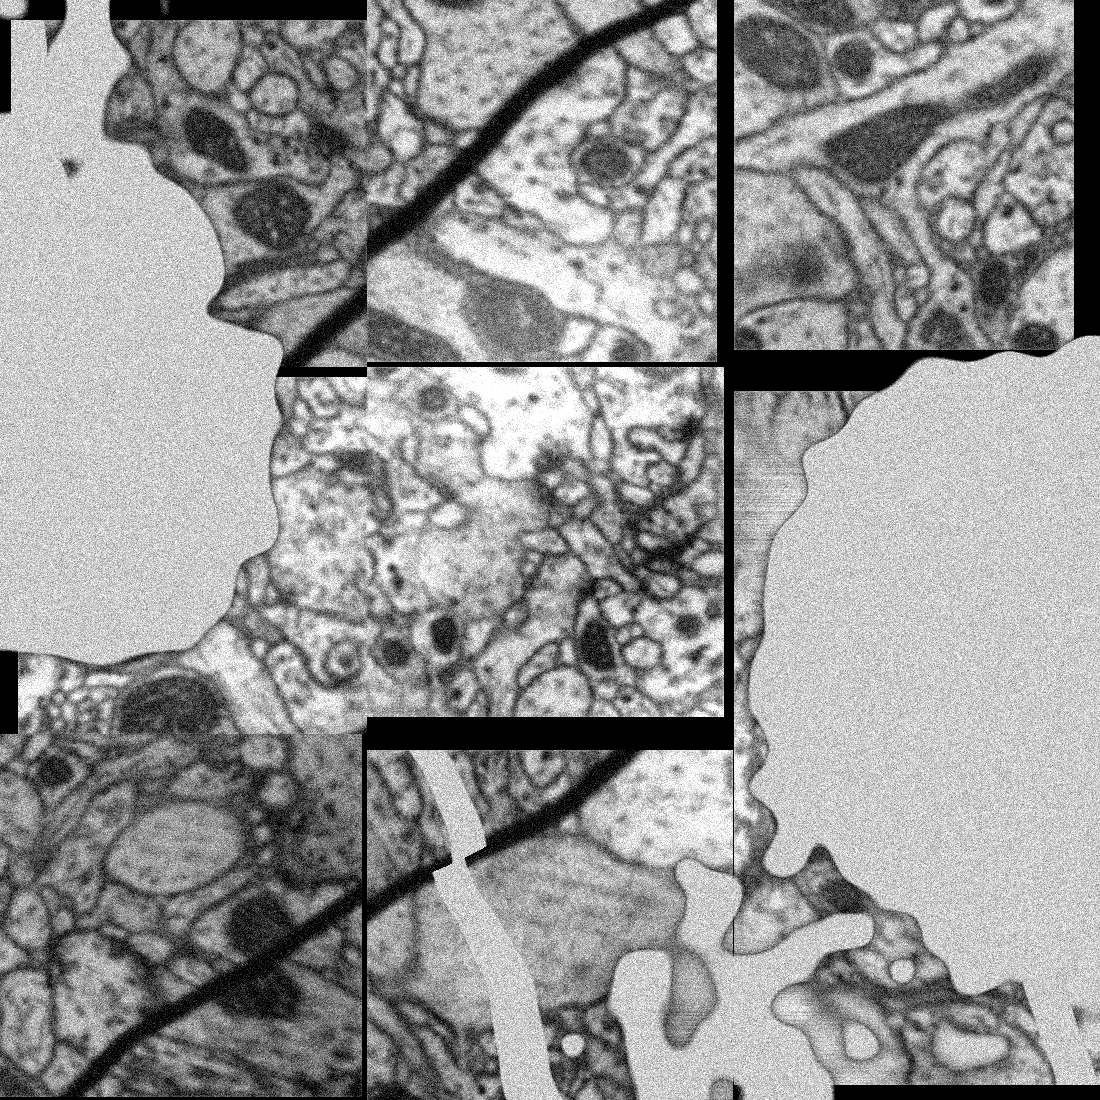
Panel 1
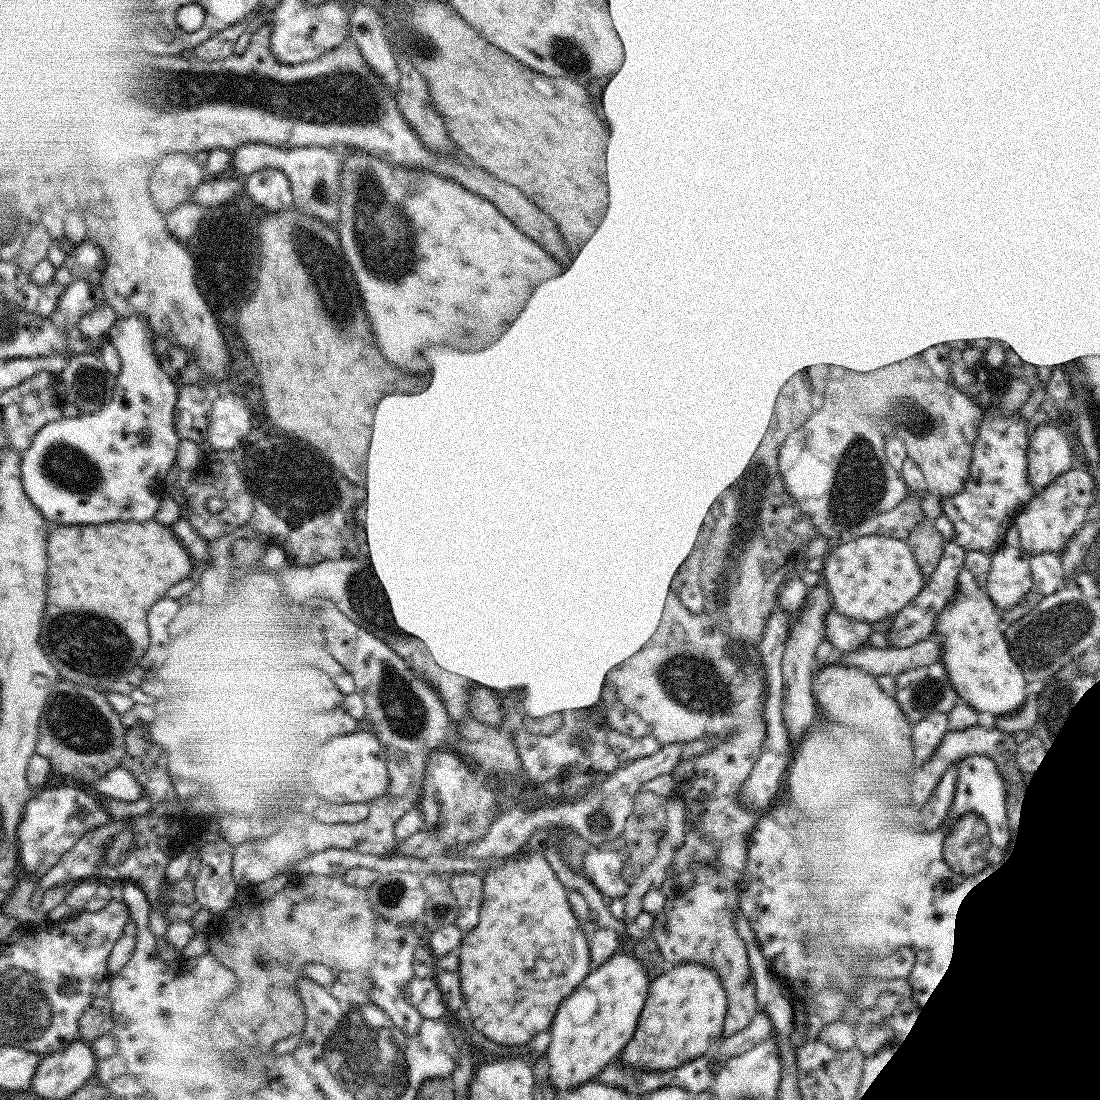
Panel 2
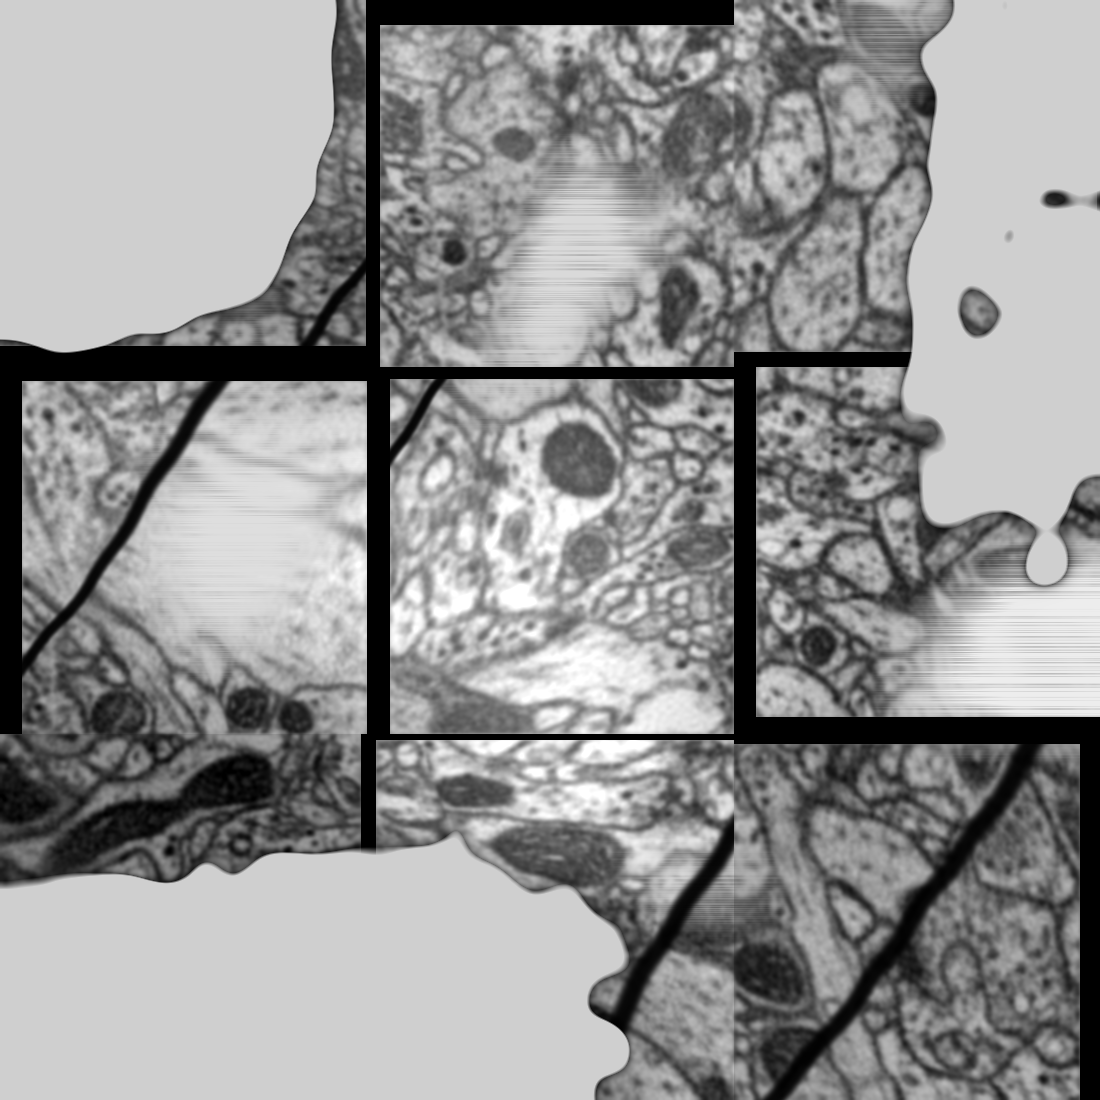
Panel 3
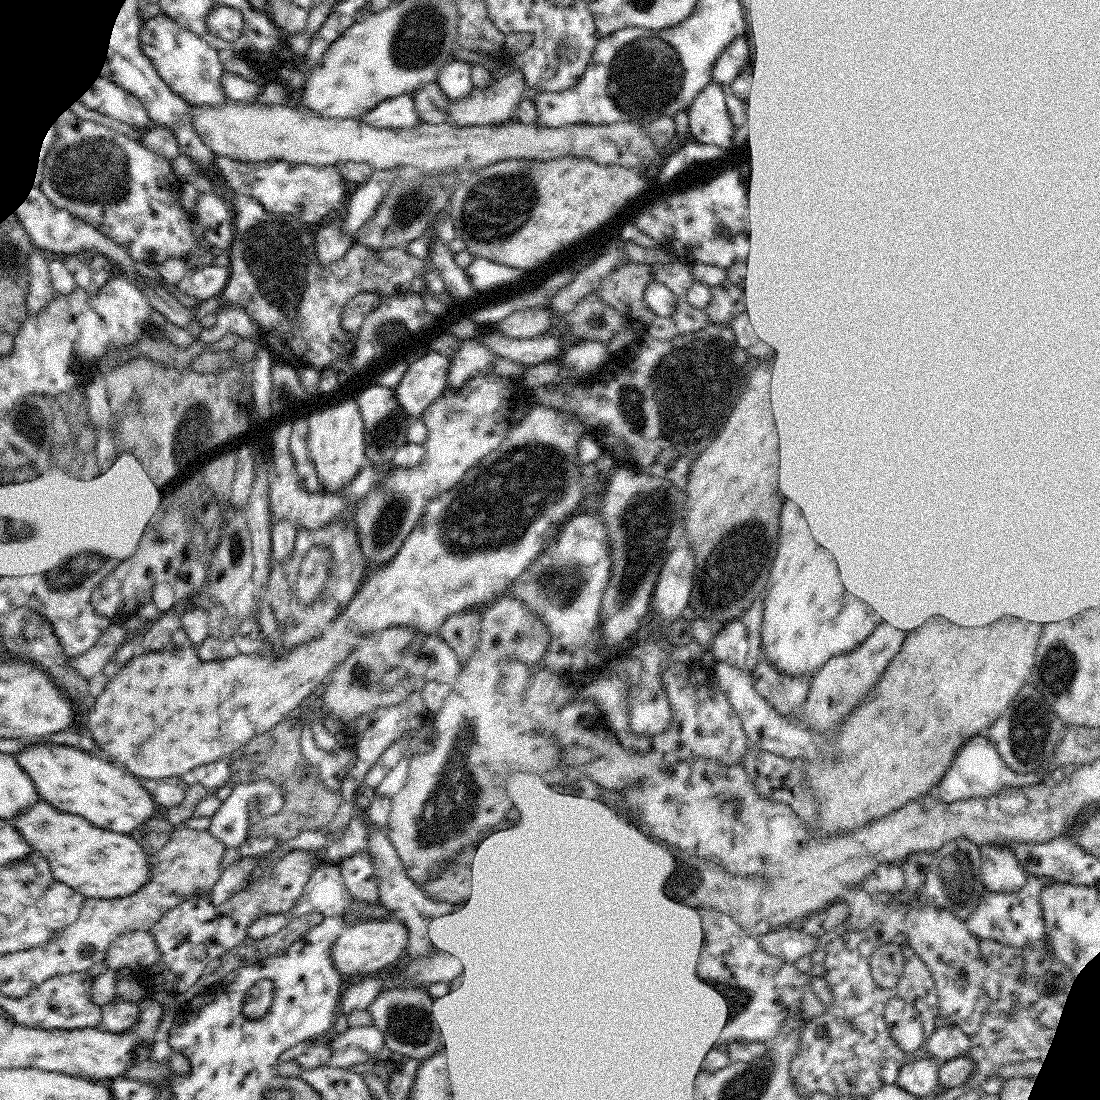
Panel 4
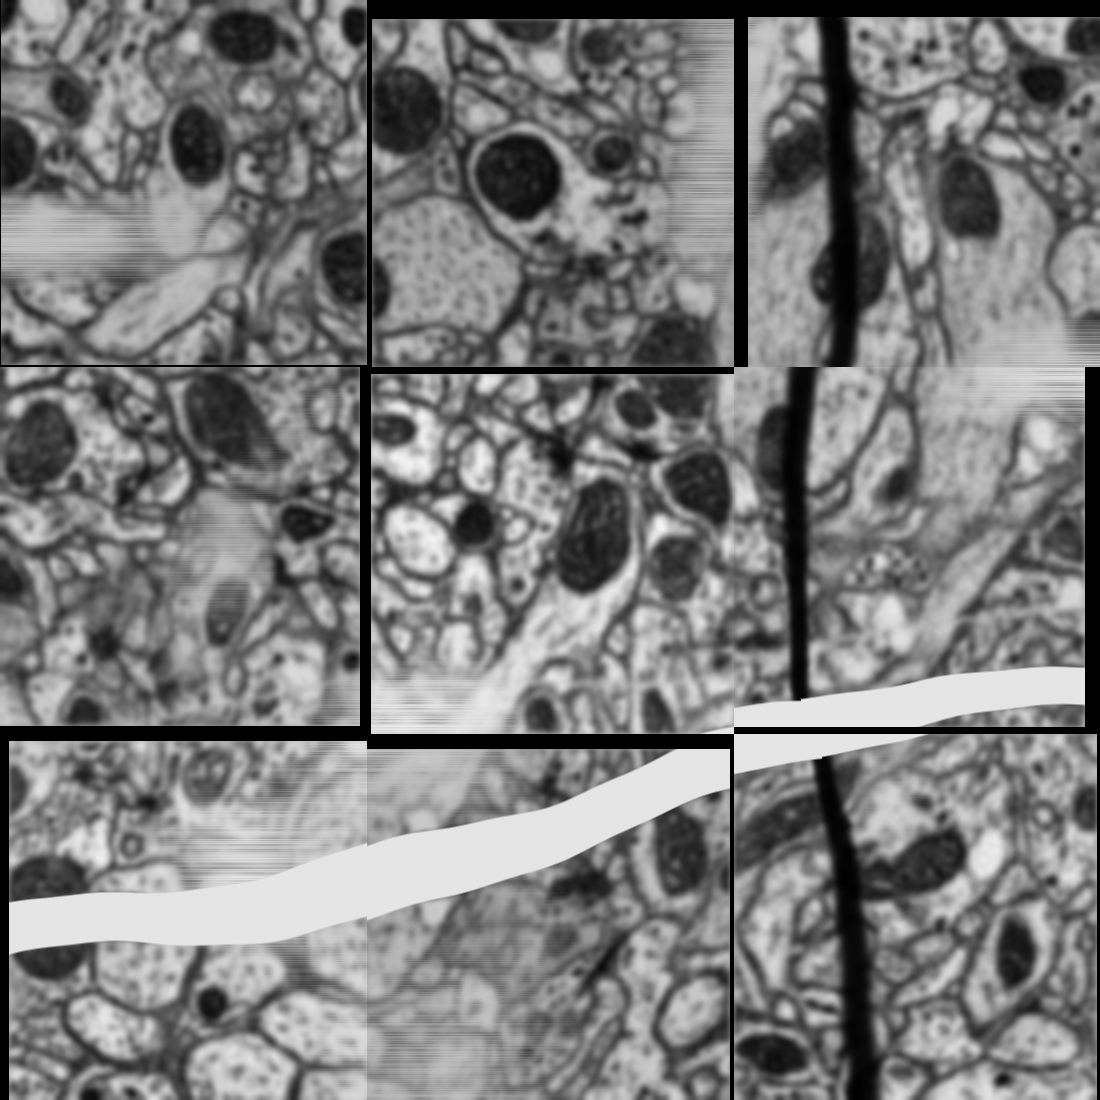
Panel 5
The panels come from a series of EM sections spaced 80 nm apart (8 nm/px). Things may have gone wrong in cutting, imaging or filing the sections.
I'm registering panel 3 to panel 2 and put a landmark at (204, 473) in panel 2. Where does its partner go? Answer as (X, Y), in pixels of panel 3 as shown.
(450, 513)

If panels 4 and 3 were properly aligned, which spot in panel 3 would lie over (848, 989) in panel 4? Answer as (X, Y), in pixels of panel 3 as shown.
(360, 245)

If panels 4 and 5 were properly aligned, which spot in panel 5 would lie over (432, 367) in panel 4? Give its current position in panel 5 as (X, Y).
(479, 459)

